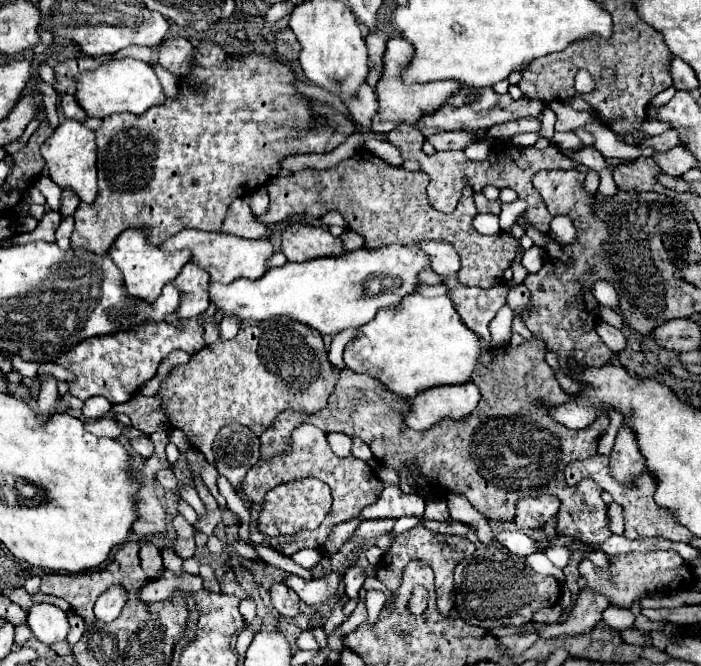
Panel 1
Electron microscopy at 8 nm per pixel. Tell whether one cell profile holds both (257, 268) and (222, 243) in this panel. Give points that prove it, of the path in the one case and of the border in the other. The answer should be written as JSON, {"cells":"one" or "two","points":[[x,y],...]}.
{"cells":"one","points":[[236,245]]}

